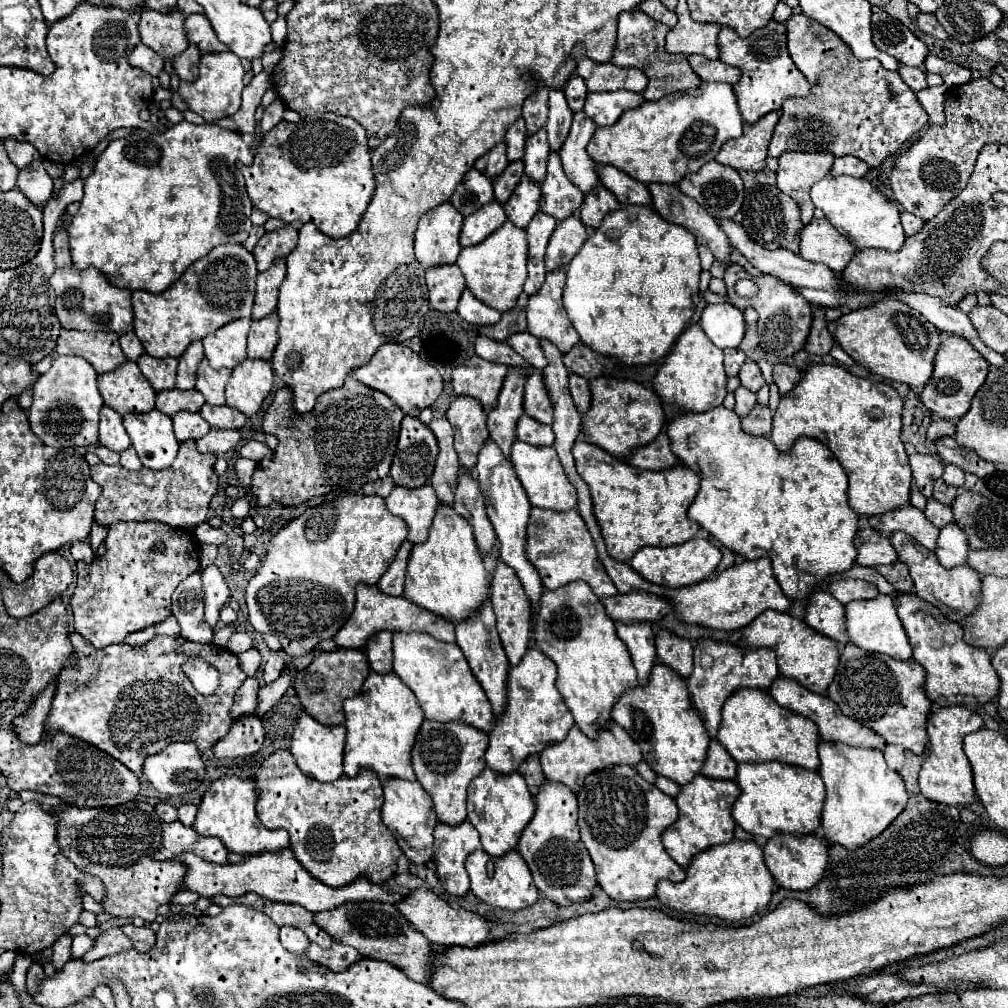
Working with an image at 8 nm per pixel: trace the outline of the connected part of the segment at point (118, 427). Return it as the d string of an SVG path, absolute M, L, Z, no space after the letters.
M103 406L101 408L101 418L99 418L99 444L115 450L115 452L123 452L125 448L131 446L125 426L123 426L123 418L119 412L115 412L111 406Z

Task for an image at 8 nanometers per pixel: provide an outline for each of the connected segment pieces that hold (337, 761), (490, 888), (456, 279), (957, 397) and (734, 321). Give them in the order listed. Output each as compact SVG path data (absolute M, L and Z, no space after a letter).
M307 712L301 714L291 740L291 754L303 774L319 780L333 782L343 776L343 746L345 746L345 726L323 726L313 720Z
M475 850L467 858L467 872L471 878L471 890L477 898L481 898L487 904L505 908L505 910L521 910L525 906L535 904L539 898L539 890L533 884L533 876L529 872L527 862L523 862L523 856L517 850L511 850L503 856L491 856L483 850Z
M457 264L431 266L425 272L431 308L439 312L453 312L457 308L459 296L465 290L465 278Z
M949 336L941 342L935 356L935 370L925 390L921 392L921 402L939 418L957 422L963 414L967 414L975 392L981 388L989 372L989 362L965 340L959 336Z
M707 304L701 312L699 326L717 348L737 348L743 340L743 312L733 304Z

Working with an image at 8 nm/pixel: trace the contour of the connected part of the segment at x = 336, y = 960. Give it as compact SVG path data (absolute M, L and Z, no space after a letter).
M315 942L309 944L307 948L307 958L313 960L315 964L321 964L321 966L327 966L327 968L347 968L347 966L353 966L355 962L359 962L363 956L351 948L351 946L331 946L331 950L323 950L319 946L315 946Z

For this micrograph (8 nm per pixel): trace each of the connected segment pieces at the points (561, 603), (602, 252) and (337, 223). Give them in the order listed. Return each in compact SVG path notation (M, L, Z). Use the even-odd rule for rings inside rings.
M579 580L569 582L553 592L543 592L539 608L531 620L531 626L533 626L535 646L557 664L557 682L555 684L567 704L569 712L573 714L575 724L583 730L583 734L593 738L597 734L597 730L611 718L611 706L615 704L615 698L619 698L619 694L627 686L635 686L635 682L637 682L637 674L635 674L633 660L629 656L629 648L625 646L625 642L619 640L619 636L615 632L615 624L607 616L601 600L593 594L593 590L585 582L579 582Z
M627 204L609 212L569 262L563 304L581 342L595 352L613 356L625 366L661 362L693 316L693 298L699 294L699 274L697 242L687 228L663 220L651 206Z
M333 112L311 114L299 122L281 120L273 130L263 134L253 164L239 166L239 170L255 208L287 224L313 222L331 238L355 232L377 186L363 126L351 116Z

